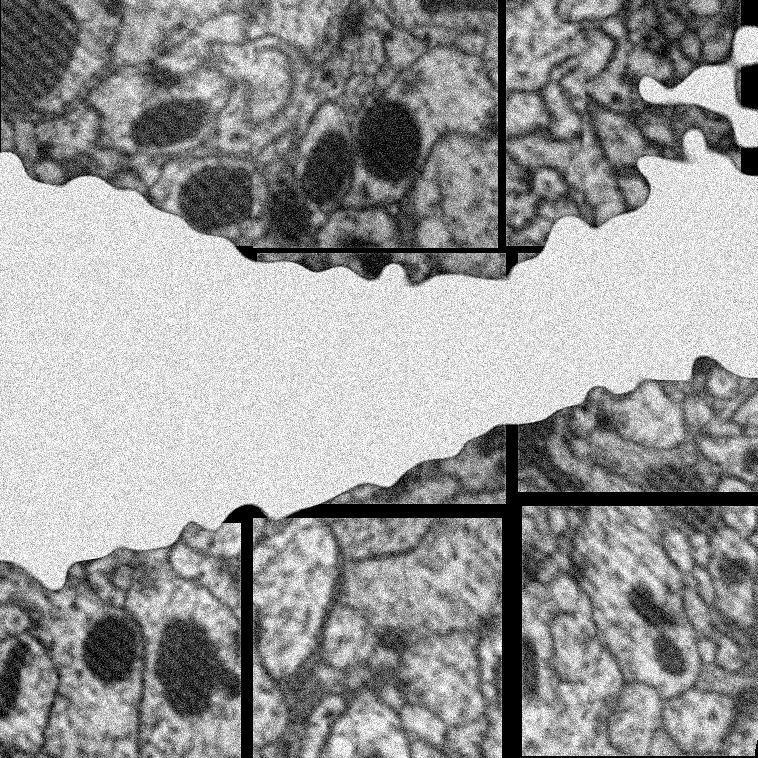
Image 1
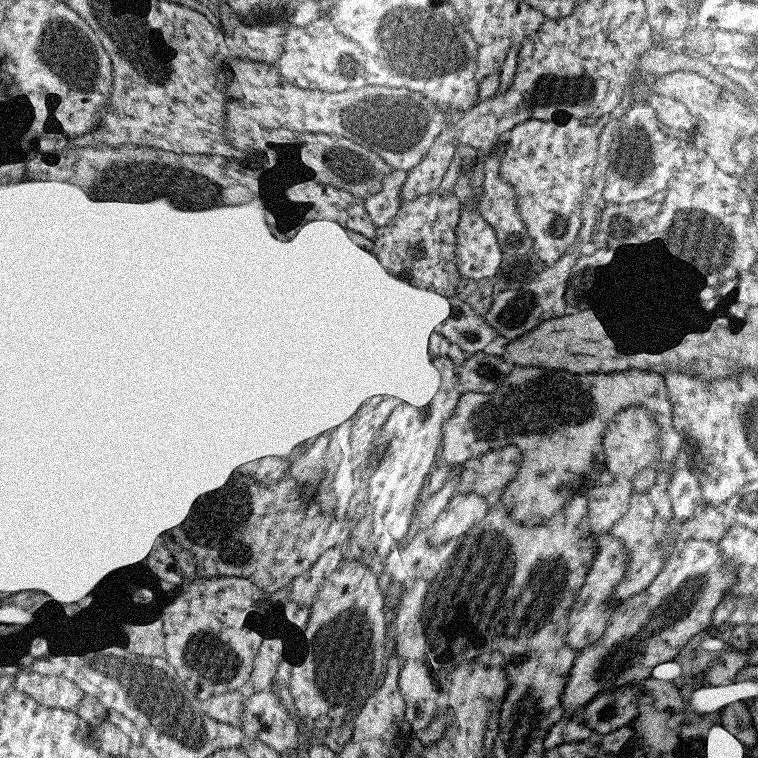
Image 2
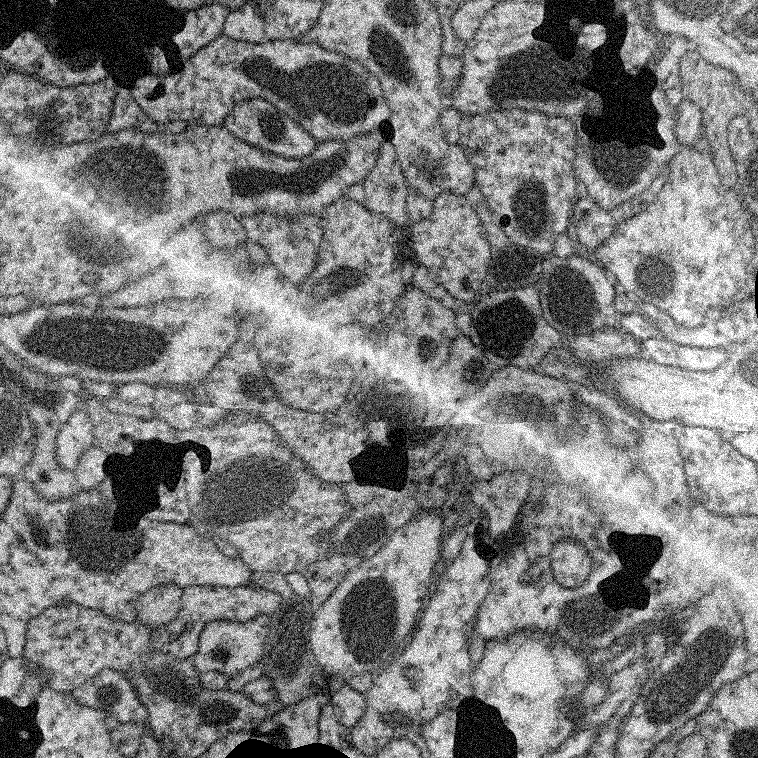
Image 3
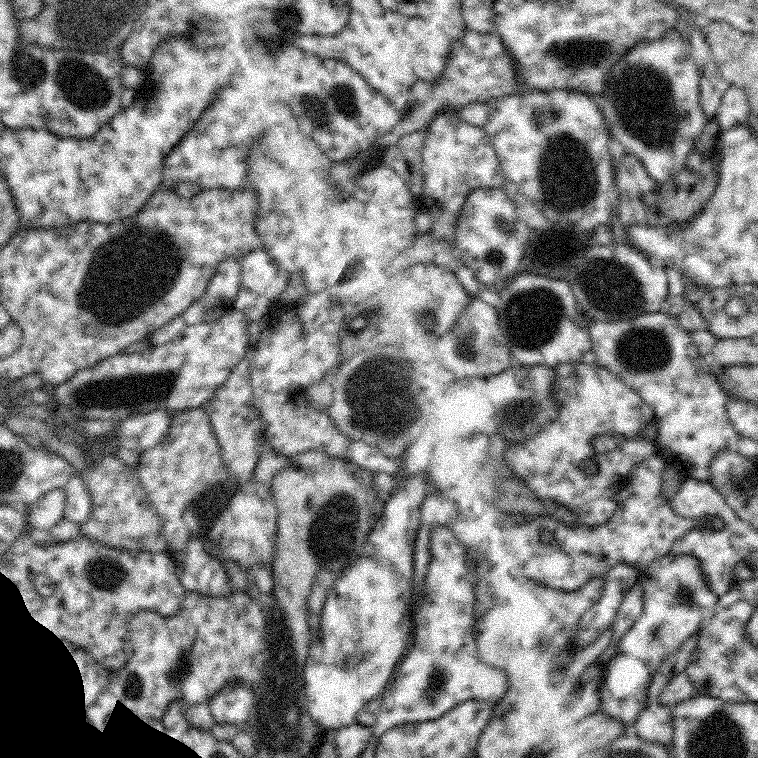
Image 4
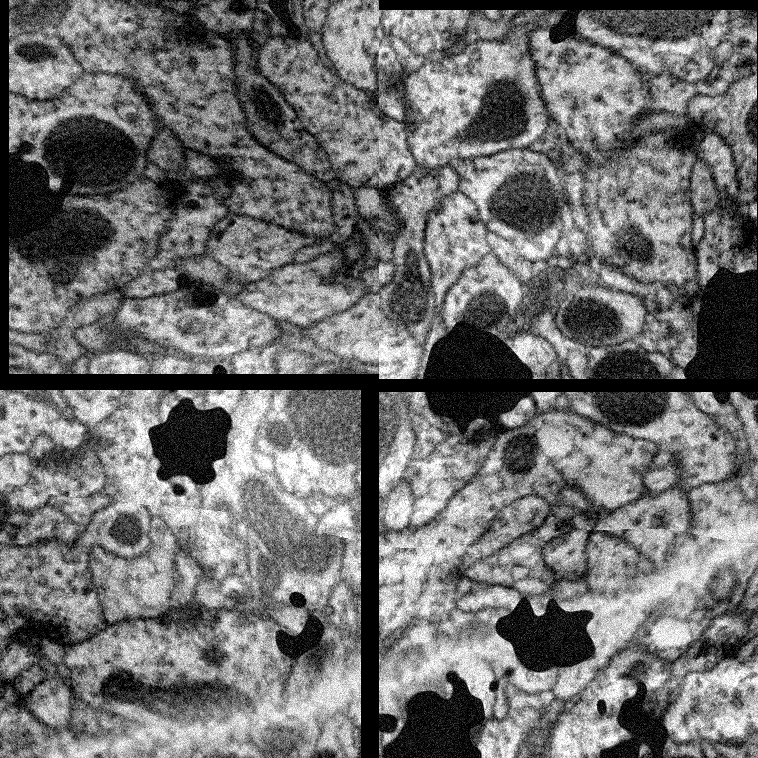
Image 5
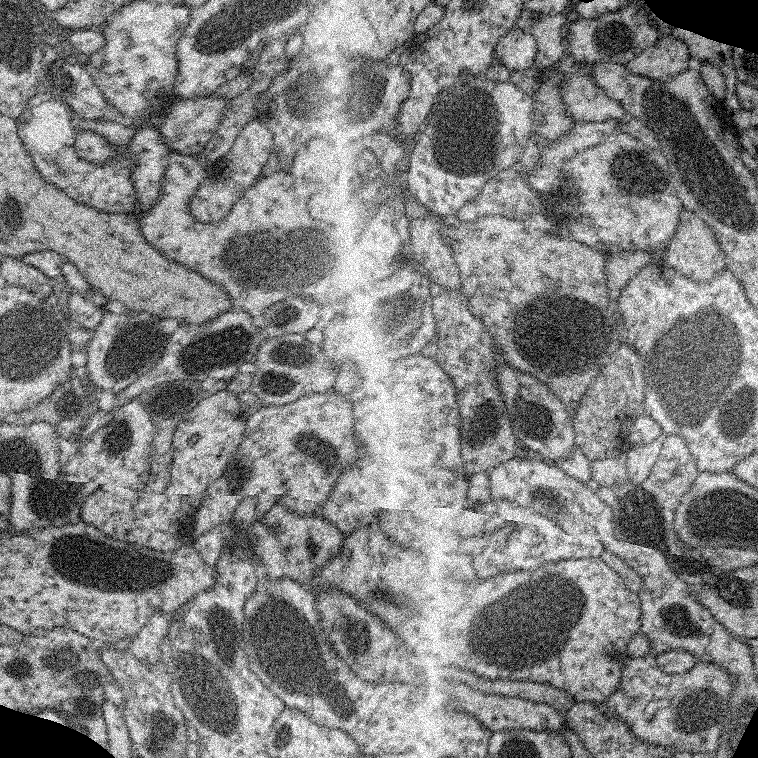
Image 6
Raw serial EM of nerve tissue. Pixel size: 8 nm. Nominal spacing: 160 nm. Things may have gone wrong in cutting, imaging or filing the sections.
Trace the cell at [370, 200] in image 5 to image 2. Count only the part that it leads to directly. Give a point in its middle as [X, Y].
[416, 266]

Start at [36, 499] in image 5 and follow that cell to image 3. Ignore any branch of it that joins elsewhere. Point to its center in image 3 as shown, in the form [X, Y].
[95, 466]

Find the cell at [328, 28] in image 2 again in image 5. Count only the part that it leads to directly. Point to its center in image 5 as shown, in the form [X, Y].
[354, 33]

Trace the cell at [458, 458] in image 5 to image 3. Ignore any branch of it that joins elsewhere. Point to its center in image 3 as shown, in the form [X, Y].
[502, 499]

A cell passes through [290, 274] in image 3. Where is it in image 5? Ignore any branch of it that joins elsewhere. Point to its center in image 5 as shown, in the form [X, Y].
[182, 65]

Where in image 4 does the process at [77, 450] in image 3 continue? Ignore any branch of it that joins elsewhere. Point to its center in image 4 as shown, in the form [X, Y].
[44, 514]

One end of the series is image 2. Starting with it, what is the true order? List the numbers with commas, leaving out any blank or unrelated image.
2, 6, 3, 4, 1, 5

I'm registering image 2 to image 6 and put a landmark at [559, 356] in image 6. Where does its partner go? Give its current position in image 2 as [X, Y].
[212, 497]

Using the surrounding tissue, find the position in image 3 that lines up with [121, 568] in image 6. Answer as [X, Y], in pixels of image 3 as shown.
[525, 81]

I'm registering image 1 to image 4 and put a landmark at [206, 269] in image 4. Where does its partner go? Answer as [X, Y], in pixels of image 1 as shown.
[187, 581]

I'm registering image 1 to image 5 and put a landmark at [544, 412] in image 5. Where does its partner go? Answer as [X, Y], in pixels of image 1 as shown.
[402, 235]

